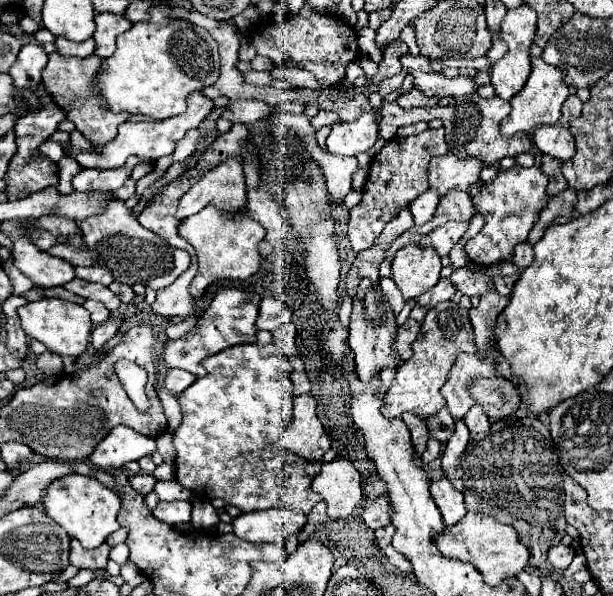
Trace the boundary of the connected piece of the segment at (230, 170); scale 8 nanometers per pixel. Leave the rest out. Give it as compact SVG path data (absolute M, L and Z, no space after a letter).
M225 159L215 169L207 171L179 201L177 219L185 219L205 205L217 205L225 211L239 211L245 207L245 177L241 161Z

